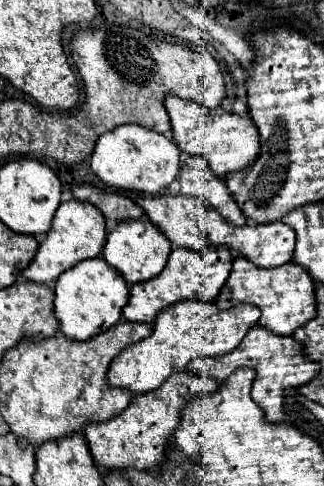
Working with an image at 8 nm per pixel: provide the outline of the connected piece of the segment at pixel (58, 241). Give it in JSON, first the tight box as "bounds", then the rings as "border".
{"bounds":[21,199,105,287],"border":[[[75,199],[65,201],[65,203],[59,205],[59,209],[55,213],[55,219],[53,219],[53,227],[47,233],[45,241],[39,245],[31,265],[27,269],[23,269],[21,275],[27,281],[53,287],[57,277],[63,271],[71,269],[81,259],[85,261],[85,259],[93,259],[93,257],[101,255],[103,245],[105,245],[105,217],[93,205],[75,201]]]}

